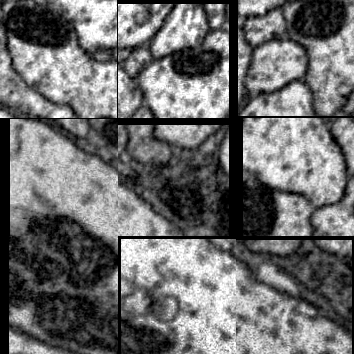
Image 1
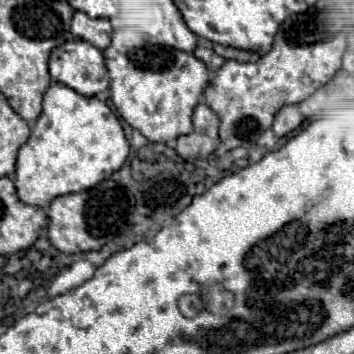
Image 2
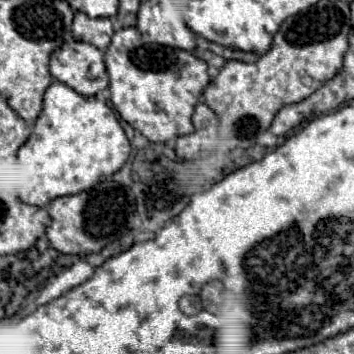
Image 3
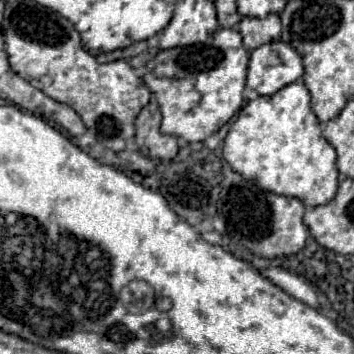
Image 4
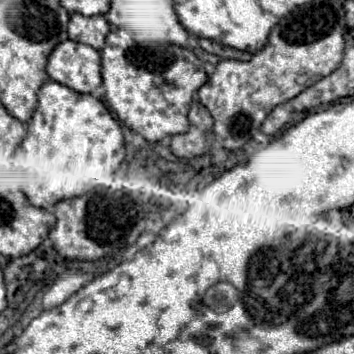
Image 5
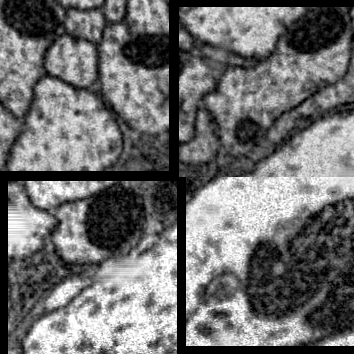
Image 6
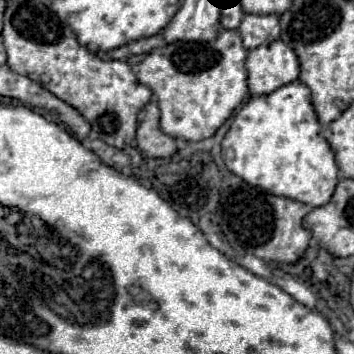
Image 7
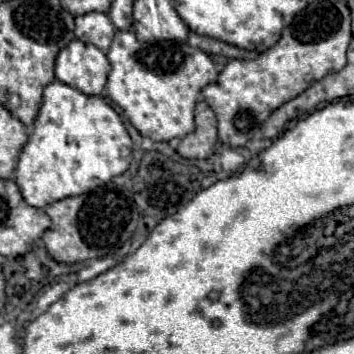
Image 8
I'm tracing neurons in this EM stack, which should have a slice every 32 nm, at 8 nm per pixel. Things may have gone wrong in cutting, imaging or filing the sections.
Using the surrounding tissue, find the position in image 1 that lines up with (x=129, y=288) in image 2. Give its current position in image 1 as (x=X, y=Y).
(x=226, y=291)

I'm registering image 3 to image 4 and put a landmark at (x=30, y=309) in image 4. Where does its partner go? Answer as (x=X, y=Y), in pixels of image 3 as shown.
(x=323, y=309)

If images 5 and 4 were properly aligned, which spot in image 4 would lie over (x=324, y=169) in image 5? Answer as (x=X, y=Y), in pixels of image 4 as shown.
(x=24, y=170)

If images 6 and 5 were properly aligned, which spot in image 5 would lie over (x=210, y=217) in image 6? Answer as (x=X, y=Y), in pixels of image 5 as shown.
(x=207, y=226)

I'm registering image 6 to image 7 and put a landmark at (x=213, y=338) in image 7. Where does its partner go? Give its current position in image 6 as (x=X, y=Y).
(x=148, y=341)

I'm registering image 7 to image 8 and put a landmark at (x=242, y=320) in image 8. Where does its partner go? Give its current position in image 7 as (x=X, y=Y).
(x=111, y=320)

